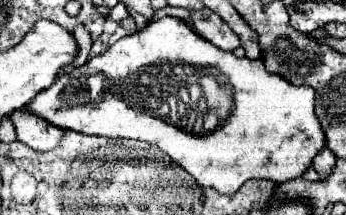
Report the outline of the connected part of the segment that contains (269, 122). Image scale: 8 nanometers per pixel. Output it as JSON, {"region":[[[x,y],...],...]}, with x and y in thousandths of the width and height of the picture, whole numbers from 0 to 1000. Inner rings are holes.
{"region":[[[471,79],[471,88],[442,98],[425,126],[344,181],[303,247],[275,256],[269,274],[257,274],[246,302],[211,321],[205,340],[182,340],[176,358],[165,358],[165,377],[142,414],[118,423],[72,498],[72,516],[95,526],[95,535],[142,563],[159,591],[188,600],[188,609],[211,600],[211,609],[234,609],[251,628],[292,628],[292,637],[321,637],[321,647],[425,656],[436,674],[460,684],[471,712],[483,712],[552,823],[564,823],[575,870],[621,879],[639,907],[679,907],[697,879],[697,860],[720,833],[777,833],[777,842],[795,842],[801,860],[812,860],[812,851],[858,833],[882,805],[882,786],[899,767],[899,740],[939,674],[939,619],[928,600],[928,572],[910,544],[905,460],[910,460],[905,405],[858,405],[858,395],[824,377],[824,358],[812,358],[801,340],[777,340],[760,302],[760,274],[679,265],[668,237],[627,228],[627,209],[587,181],[529,88]],[[569,312],[610,312],[610,321],[581,321],[581,340],[598,330],[598,340],[639,349],[633,330],[645,330],[645,358],[656,358],[662,395],[679,423],[679,498],[668,507],[656,563],[610,619],[575,619],[575,609],[592,609],[592,553],[581,553],[581,535],[569,526],[575,488],[564,488],[552,470],[552,451],[546,451],[546,563],[535,535],[529,423],[540,414],[540,386],[558,395],[575,377]],[[286,340],[303,367],[338,386],[338,423],[332,433],[292,433],[286,470],[275,470],[257,442],[251,367],[263,349],[286,349]]]}

